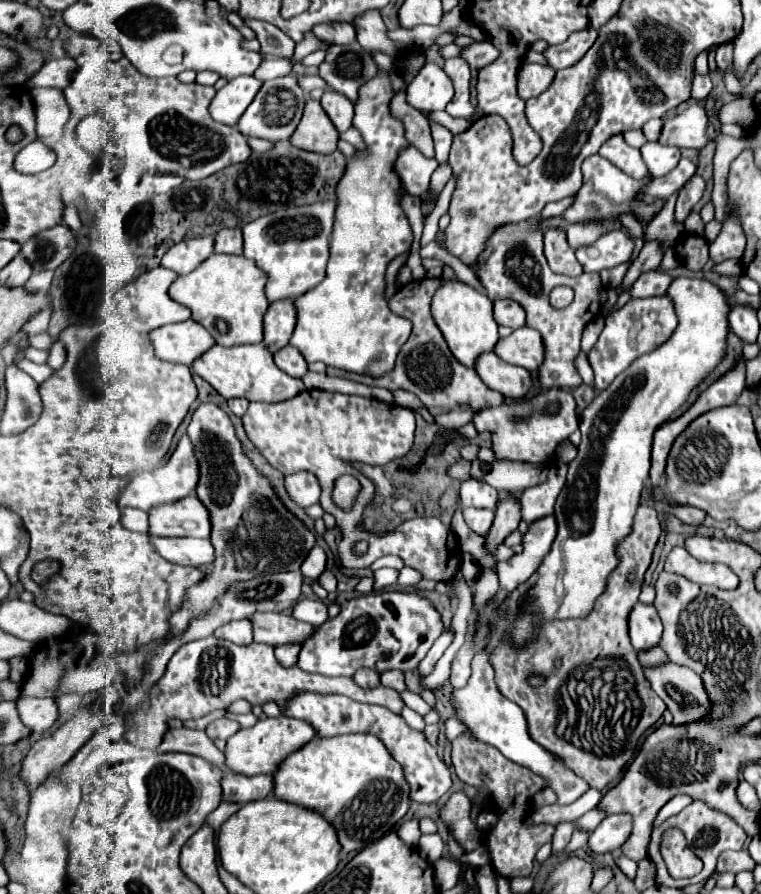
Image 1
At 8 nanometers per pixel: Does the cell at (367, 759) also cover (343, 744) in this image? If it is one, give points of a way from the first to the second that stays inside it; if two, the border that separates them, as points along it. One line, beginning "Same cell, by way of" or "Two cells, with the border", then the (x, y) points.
Same cell, by way of (355, 756)

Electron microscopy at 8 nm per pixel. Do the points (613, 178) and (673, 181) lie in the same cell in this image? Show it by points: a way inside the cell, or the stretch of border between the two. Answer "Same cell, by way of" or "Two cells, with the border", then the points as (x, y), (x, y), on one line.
Two cells, with the border (653, 178), (644, 187), (643, 192), (639, 192), (639, 195), (637, 196), (637, 202), (642, 202), (645, 204), (654, 204), (656, 201), (665, 202)

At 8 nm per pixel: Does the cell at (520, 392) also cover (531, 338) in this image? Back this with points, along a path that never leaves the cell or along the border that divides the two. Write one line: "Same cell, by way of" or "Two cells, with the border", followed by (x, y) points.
Two cells, with the border (494, 352), (500, 359), (507, 361), (510, 365), (523, 367), (531, 372)

